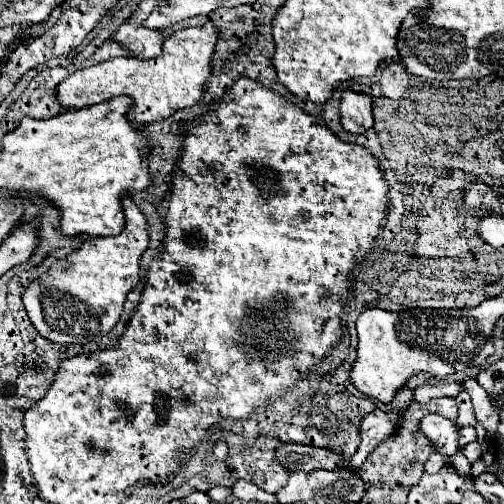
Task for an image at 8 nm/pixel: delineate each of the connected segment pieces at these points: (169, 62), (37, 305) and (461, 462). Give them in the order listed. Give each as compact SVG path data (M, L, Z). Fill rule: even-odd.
M212 22L200 28L186 28L174 32L164 42L164 54L150 60L140 58L112 58L90 68L78 70L58 86L58 100L66 108L92 106L114 96L126 94L136 100L128 118L136 126L146 126L170 118L176 110L190 108L204 98L206 84L212 74L212 56L218 42L218 28Z
M130 196L122 200L126 228L118 236L92 236L70 256L56 260L40 280L32 282L22 302L30 322L56 344L86 344L106 336L120 320L128 292L140 282L140 258L148 248L148 222Z
M461 451L454 454L454 456L450 458L450 464L456 468L456 472L458 472L460 476L471 475L471 463L467 460Z

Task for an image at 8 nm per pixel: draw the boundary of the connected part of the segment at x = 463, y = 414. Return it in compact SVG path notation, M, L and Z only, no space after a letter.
M462 390L456 400L458 400L458 428L462 428L462 426L476 426L474 408L472 408L472 402L468 398L468 392Z

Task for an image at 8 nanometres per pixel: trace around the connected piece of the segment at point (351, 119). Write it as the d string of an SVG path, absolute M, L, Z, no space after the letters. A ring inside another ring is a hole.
M344 92L340 102L340 116L342 126L350 134L366 134L374 126L374 114L372 114L372 96L358 94L358 92Z

